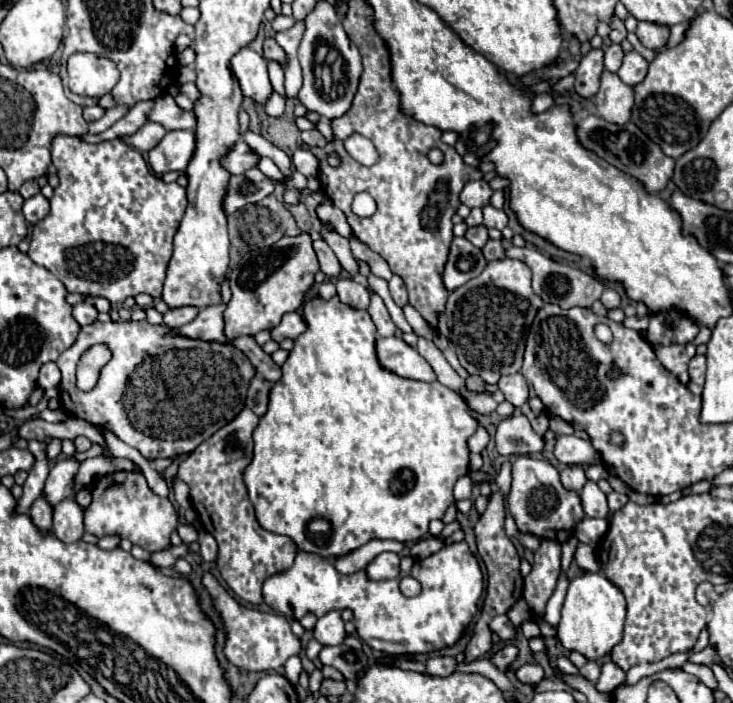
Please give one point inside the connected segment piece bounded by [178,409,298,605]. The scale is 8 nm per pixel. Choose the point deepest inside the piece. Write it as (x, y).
(248, 555)

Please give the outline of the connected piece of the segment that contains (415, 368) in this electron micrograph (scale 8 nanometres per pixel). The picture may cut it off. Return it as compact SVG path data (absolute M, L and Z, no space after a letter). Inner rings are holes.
M386 337L376 339L376 355L380 365L396 373L404 379L416 379L416 381L434 381L436 375L428 361L410 345L404 343L402 337Z

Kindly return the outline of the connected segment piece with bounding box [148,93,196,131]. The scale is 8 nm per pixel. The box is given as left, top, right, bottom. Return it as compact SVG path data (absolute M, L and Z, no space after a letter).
M160 95L154 103L154 109L148 113L148 121L164 125L168 131L172 129L194 129L196 117L192 111L182 111L172 95Z

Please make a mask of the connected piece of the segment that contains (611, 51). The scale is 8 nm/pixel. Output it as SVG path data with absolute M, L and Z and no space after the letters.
M612 43L606 51L604 51L604 63L606 63L606 71L610 73L616 73L622 65L622 59L624 59L624 51L620 45Z

